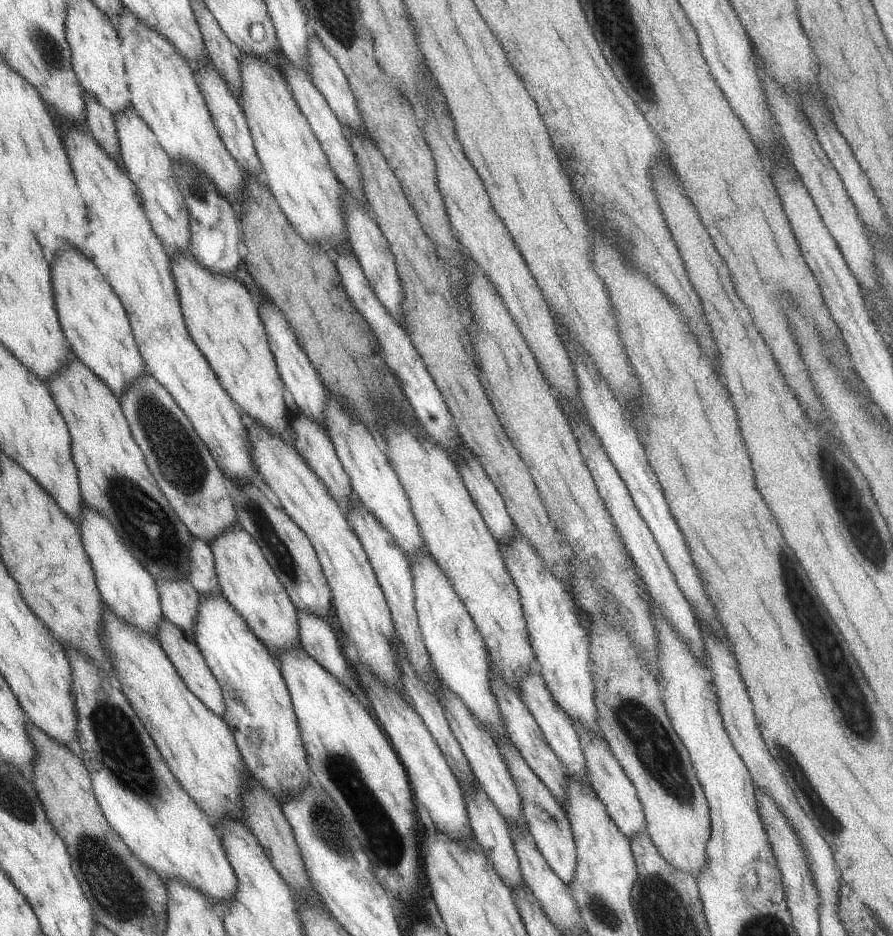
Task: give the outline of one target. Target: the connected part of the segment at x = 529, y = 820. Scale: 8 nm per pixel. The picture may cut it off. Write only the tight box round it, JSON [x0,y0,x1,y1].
[497,739,577,884]

